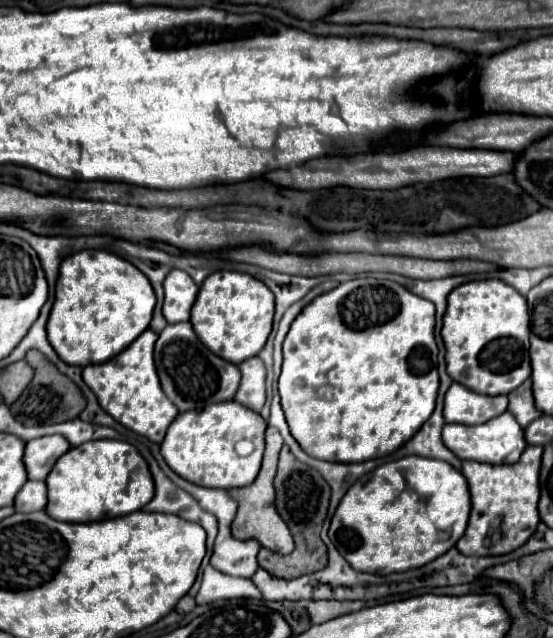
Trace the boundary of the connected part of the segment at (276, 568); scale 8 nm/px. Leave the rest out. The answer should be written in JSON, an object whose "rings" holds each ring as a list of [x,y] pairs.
{"rings":[[[283,446],[281,456],[279,456],[279,470],[275,476],[275,490],[277,490],[275,506],[277,506],[279,516],[283,518],[283,522],[289,526],[289,530],[293,534],[295,550],[287,556],[279,556],[267,548],[261,548],[257,554],[259,566],[265,568],[267,572],[271,572],[273,576],[287,578],[287,580],[321,570],[327,564],[327,548],[321,542],[319,532],[321,532],[321,524],[327,516],[331,488],[327,486],[327,482],[323,480],[323,476],[317,470],[295,460],[295,456],[289,452],[289,448]]]}

